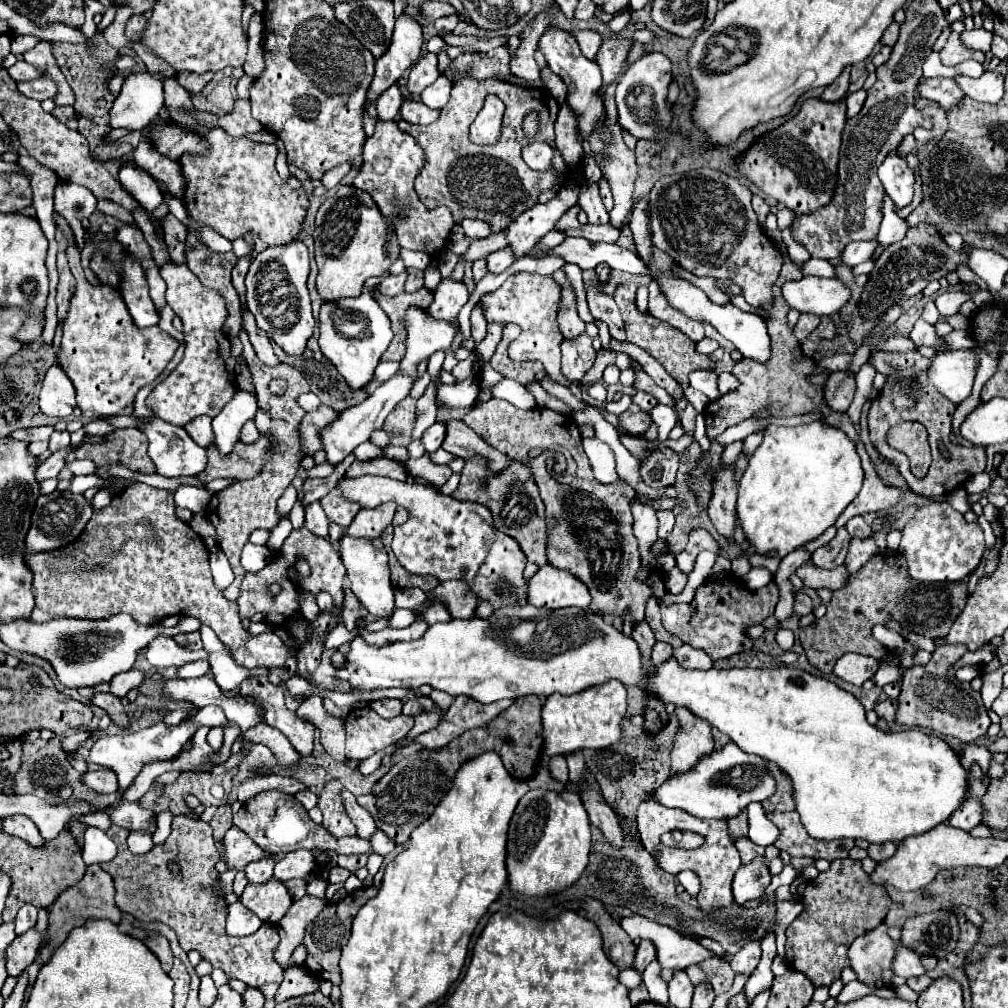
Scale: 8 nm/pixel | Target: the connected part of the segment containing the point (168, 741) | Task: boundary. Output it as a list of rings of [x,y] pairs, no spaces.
[[[208,705],[208,707],[202,707],[194,719],[190,721],[182,721],[180,725],[166,725],[166,723],[156,723],[152,727],[146,727],[146,729],[140,729],[136,733],[126,733],[126,735],[102,735],[100,739],[96,739],[94,747],[90,749],[90,761],[96,763],[96,765],[102,765],[102,767],[108,767],[108,769],[114,769],[118,775],[120,775],[120,789],[118,789],[118,795],[124,793],[130,783],[134,781],[134,777],[142,771],[142,767],[148,763],[148,761],[168,761],[168,759],[174,759],[182,745],[186,741],[190,741],[190,737],[194,735],[194,731],[200,727],[200,725],[208,725],[208,727],[226,727],[228,725],[228,719],[224,717],[224,711],[218,707],[218,705]]]

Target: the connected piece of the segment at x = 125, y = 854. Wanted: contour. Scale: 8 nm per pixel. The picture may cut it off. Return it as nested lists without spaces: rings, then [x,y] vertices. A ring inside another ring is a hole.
[[[178,815],[172,821],[172,833],[164,845],[152,847],[146,855],[132,855],[126,845],[126,829],[110,825],[106,835],[118,845],[118,855],[110,863],[102,863],[102,869],[114,879],[114,901],[120,911],[126,911],[142,923],[162,921],[176,931],[178,943],[184,951],[196,949],[202,959],[212,963],[212,967],[222,969],[230,979],[240,979],[248,987],[256,987],[266,999],[274,999],[278,985],[284,979],[284,969],[274,961],[274,949],[280,941],[278,931],[258,931],[248,937],[230,937],[224,931],[224,921],[228,915],[226,903],[216,895],[210,883],[216,881],[218,871],[214,863],[218,861],[218,849],[214,849],[212,829],[204,821]],[[168,863],[180,863],[180,875],[168,871]]]

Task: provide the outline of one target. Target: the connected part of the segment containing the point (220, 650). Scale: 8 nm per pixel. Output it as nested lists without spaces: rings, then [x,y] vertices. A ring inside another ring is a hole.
[[[202,623],[200,635],[202,635],[202,641],[204,641],[204,649],[208,653],[208,663],[210,663],[214,681],[218,683],[218,687],[224,693],[232,691],[232,689],[238,689],[240,683],[248,677],[258,677],[258,675],[268,675],[270,673],[270,669],[267,668],[247,669],[234,665],[234,659],[228,655],[226,647],[216,637],[216,633],[212,631],[210,625]]]

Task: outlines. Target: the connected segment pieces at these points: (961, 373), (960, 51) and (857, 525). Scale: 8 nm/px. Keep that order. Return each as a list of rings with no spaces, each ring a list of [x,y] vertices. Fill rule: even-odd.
[[[968,349],[940,351],[930,367],[930,379],[936,389],[954,403],[968,399],[978,371],[978,357]]]
[[[952,35],[948,37],[946,47],[940,51],[940,59],[944,65],[956,65],[962,63],[966,59],[976,59],[978,63],[984,63],[984,53],[976,53],[976,51],[968,51],[962,43],[960,43],[960,35]]]
[[[852,517],[848,523],[846,523],[846,529],[852,537],[858,537],[858,539],[868,539],[874,535],[872,527],[866,525],[866,521],[862,517]]]

